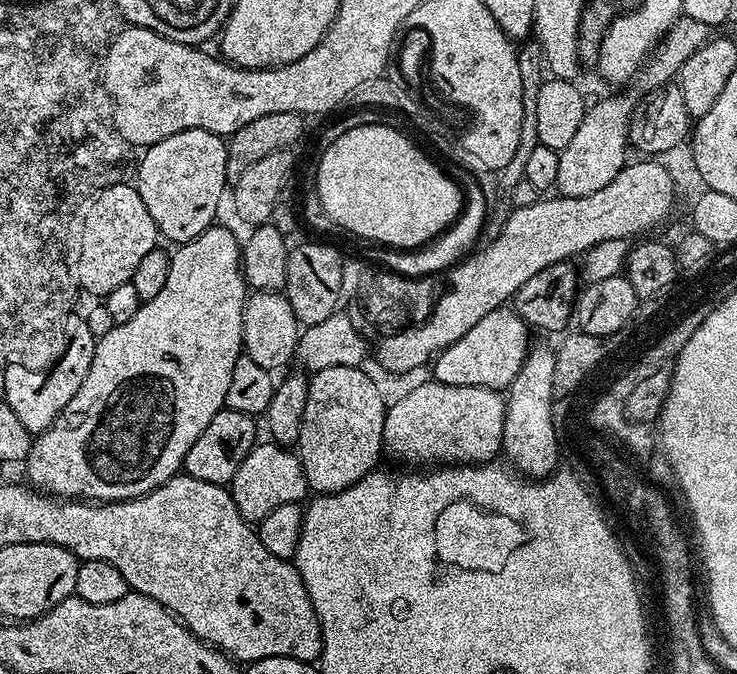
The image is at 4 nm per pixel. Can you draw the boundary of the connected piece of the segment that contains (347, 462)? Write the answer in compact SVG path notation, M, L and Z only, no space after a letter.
M330 366L308 381L306 414L298 455L309 489L316 494L341 492L377 471L384 447L386 399L363 367Z

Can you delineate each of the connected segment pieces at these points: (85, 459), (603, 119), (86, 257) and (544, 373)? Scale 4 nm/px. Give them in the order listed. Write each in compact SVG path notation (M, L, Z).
M213 226L208 228L202 234L198 234L198 238L194 238L190 242L179 245L171 253L170 274L166 278L166 286L162 286L161 292L155 298L143 301L138 310L138 314L134 314L134 318L130 318L130 322L122 322L116 324L110 330L110 334L99 337L96 341L96 349L94 350L94 358L90 362L90 370L86 374L86 378L82 378L82 386L78 386L78 394L74 394L74 398L70 398L70 402L66 402L66 406L58 414L58 418L54 418L54 422L45 432L39 433L32 441L32 453L28 455L26 467L28 467L28 477L26 477L29 485L35 486L41 492L47 492L49 496L57 498L79 498L89 502L111 502L113 500L133 500L139 496L144 496L147 492L154 491L158 486L162 486L169 478L177 475L183 469L184 459L190 450L190 446L194 446L194 442L198 442L198 434L202 434L202 430L206 430L206 426L210 426L210 418L214 418L214 414L218 414L220 409L224 407L224 399L226 398L226 390L230 390L230 377L234 375L234 362L238 362L238 358L244 351L244 339L242 338L242 314L244 313L244 301L246 299L246 285L244 283L244 269L240 266L240 254L242 251L241 241L236 241L236 236L228 228L219 228Z
M681 15L668 27L660 37L659 44L652 49L652 55L644 61L640 71L627 85L628 96L608 96L585 111L574 138L560 151L558 158L558 178L555 191L561 196L582 198L586 194L594 194L594 190L602 190L602 186L610 186L614 178L624 169L626 157L624 151L630 148L628 126L637 101L643 99L647 92L658 90L664 85L671 85L679 77L680 67L710 39L710 25L706 22L694 22L694 18Z
M121 182L102 190L88 205L84 214L84 229L80 239L80 251L74 256L76 283L92 298L103 298L118 286L131 281L138 262L158 246L158 233L146 202L138 190L128 182Z
M540 344L529 347L522 370L514 378L504 401L502 456L515 471L529 478L543 478L557 471L560 444L556 441L557 421L548 412L549 384L554 378L555 351Z

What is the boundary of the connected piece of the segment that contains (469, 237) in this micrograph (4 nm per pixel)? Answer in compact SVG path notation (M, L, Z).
M457 171L454 179L459 184L462 193L462 207L456 221L445 232L441 232L440 235L435 236L428 243L421 244L419 248L397 250L391 246L381 247L379 251L382 263L380 264L387 271L399 273L404 277L435 277L440 274L438 272L444 274L455 268L461 260L465 259L477 247L476 239L478 241L481 239L484 225L489 219L489 197L485 196L481 186L478 186L476 179L468 172Z

